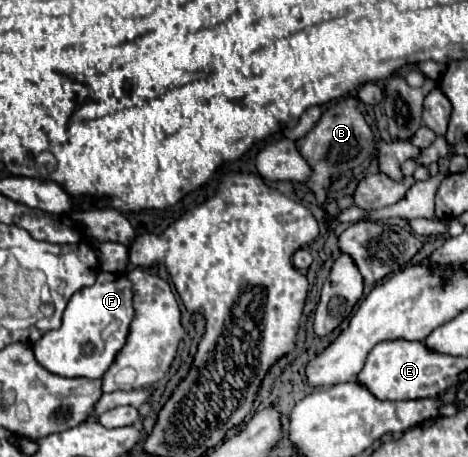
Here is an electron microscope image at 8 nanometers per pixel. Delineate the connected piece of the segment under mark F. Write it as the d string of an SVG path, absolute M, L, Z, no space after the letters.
M100 272L96 284L72 294L62 314L62 326L46 332L36 344L36 360L50 372L76 378L102 378L126 344L130 324L134 320L134 290L126 276Z

